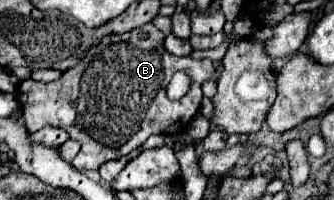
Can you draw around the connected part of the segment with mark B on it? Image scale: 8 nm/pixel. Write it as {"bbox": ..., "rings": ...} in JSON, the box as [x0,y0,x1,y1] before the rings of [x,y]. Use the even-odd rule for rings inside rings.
{"bbox":[17,25,215,171],"rings":[[[143,25],[129,33],[115,33],[109,37],[103,37],[101,43],[91,47],[71,71],[65,71],[57,81],[41,83],[41,81],[21,81],[17,87],[17,101],[23,109],[23,119],[29,129],[29,133],[35,133],[43,129],[45,125],[61,127],[69,133],[71,139],[77,139],[81,143],[79,155],[71,161],[75,169],[87,171],[87,169],[99,169],[105,161],[121,159],[129,155],[133,149],[141,147],[153,133],[165,133],[165,135],[179,135],[187,131],[191,119],[197,115],[203,93],[201,83],[215,75],[215,67],[211,59],[193,59],[193,57],[175,57],[167,53],[163,47],[165,35],[155,25]],[[175,71],[185,71],[193,79],[193,87],[189,95],[185,95],[181,101],[169,101],[165,87],[171,81]]]}

